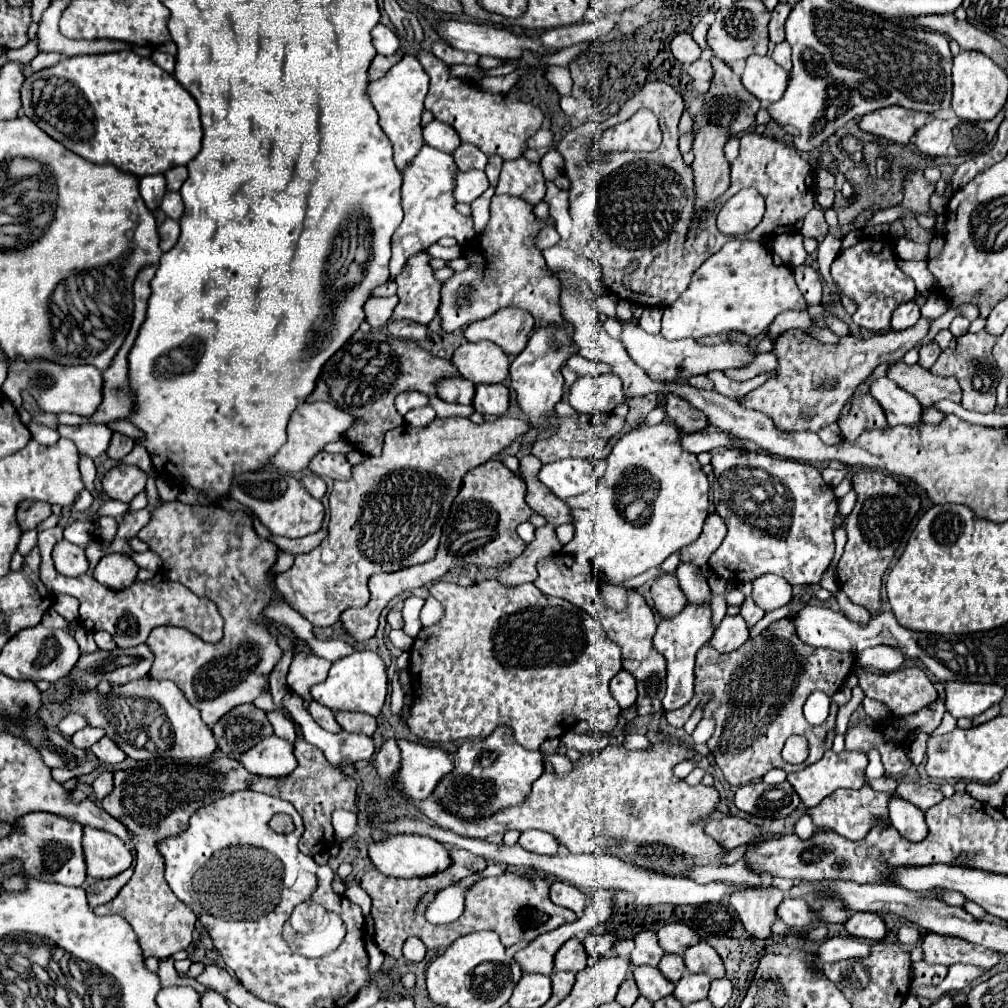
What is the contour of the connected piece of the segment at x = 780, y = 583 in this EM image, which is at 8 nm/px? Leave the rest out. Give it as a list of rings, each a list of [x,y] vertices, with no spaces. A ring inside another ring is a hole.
[[[775,574],[759,576],[751,584],[753,584],[751,598],[765,612],[771,612],[775,608],[781,608],[781,606],[785,606],[793,598],[793,590],[787,584],[787,580],[775,576]]]

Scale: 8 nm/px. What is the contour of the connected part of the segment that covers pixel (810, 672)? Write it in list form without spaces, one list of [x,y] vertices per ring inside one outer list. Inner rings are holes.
[[[783,618],[779,622],[773,622],[761,636],[757,636],[755,640],[747,640],[741,648],[737,648],[729,654],[721,654],[721,652],[713,650],[709,644],[705,644],[705,648],[701,648],[697,652],[695,696],[693,696],[693,700],[687,702],[679,710],[667,712],[665,718],[671,726],[681,728],[691,718],[691,714],[695,712],[695,708],[699,706],[703,696],[709,694],[711,698],[703,706],[703,712],[709,720],[715,720],[715,734],[707,740],[707,746],[709,746],[717,766],[723,770],[725,780],[729,784],[743,786],[747,782],[753,782],[753,780],[761,778],[769,768],[785,768],[787,772],[797,772],[797,770],[803,770],[805,766],[817,762],[827,750],[831,750],[831,744],[833,744],[833,738],[835,738],[833,726],[835,726],[835,716],[837,716],[837,708],[839,708],[835,702],[831,702],[831,712],[829,712],[827,720],[821,726],[811,726],[801,712],[807,696],[815,690],[821,690],[827,696],[833,696],[843,686],[843,680],[853,672],[853,668],[855,668],[853,662],[855,662],[855,656],[849,654],[849,652],[835,652],[835,650],[829,650],[829,648],[813,648],[813,646],[803,644],[797,638],[791,620]],[[793,734],[805,736],[809,740],[809,756],[803,764],[787,764],[781,758],[783,744]]]

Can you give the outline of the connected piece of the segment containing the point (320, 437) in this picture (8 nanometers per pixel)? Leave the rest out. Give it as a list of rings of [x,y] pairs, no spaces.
[[[305,402],[301,404],[293,414],[291,414],[291,420],[289,420],[289,426],[287,426],[287,442],[279,448],[279,452],[273,456],[273,466],[277,466],[279,470],[287,472],[287,474],[297,474],[297,472],[303,472],[311,458],[321,452],[327,444],[331,442],[337,442],[337,440],[343,440],[345,438],[345,432],[357,422],[357,418],[329,402]]]

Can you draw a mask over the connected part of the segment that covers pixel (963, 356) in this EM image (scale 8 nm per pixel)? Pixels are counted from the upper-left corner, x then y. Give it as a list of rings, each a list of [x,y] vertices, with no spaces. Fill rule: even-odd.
[[[981,330],[981,332],[969,332],[961,338],[953,338],[951,344],[941,352],[939,360],[933,364],[931,372],[937,376],[953,376],[961,384],[963,398],[961,406],[971,412],[993,412],[995,410],[995,396],[997,396],[997,384],[1001,382],[1001,372],[997,372],[997,364],[993,364],[993,344],[997,342],[997,336]]]

